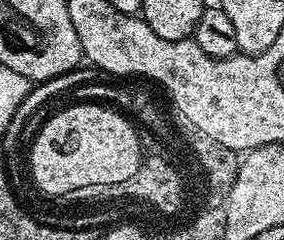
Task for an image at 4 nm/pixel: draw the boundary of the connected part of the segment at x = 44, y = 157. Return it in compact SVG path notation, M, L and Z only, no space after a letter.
M76 101L73 107L64 107L57 115L52 115L40 127L36 140L32 143L30 155L30 179L36 182L37 192L46 189L66 189L76 187L82 181L115 181L126 178L126 173L134 170L134 147L138 144L136 131L124 115L119 115L108 105L96 101Z

